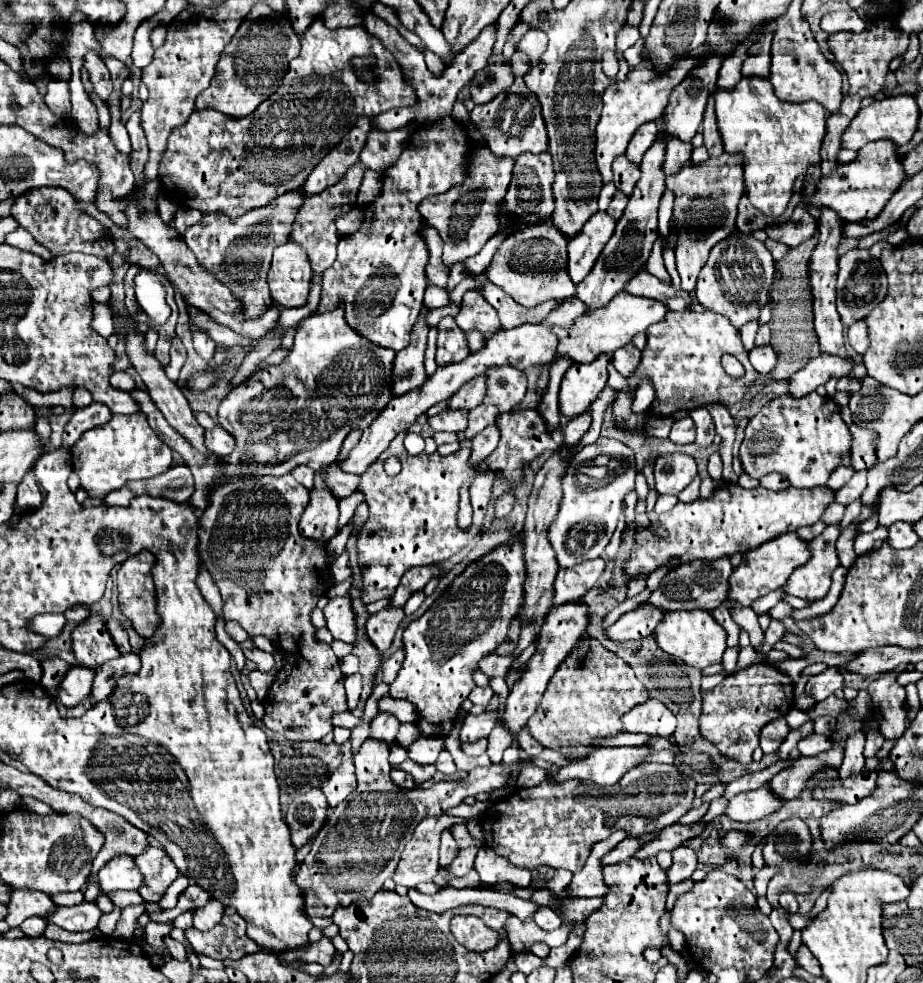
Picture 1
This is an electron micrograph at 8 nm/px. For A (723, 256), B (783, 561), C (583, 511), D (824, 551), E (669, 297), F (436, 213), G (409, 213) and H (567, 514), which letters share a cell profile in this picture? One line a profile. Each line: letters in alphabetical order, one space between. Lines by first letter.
A
B
C H
D
E
F
G

